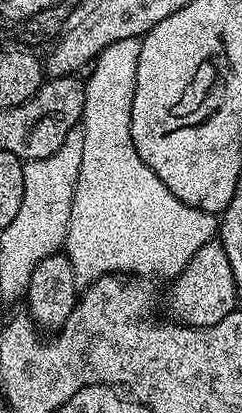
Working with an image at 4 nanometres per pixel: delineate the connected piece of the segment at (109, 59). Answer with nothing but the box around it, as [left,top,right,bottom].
[64,37,219,287]

